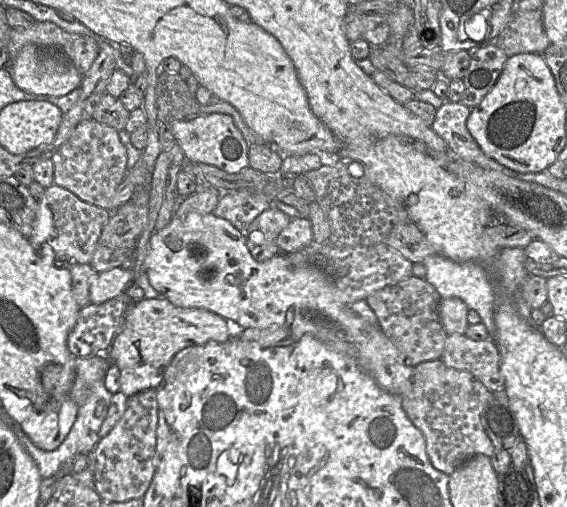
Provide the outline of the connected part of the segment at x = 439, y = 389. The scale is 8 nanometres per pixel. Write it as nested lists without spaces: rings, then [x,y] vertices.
[[[441,359],[413,367],[412,389],[400,397],[401,404],[425,436],[427,455],[437,470],[449,476],[477,454],[492,457],[495,448],[481,423],[481,413],[491,393],[471,373],[447,367]]]

